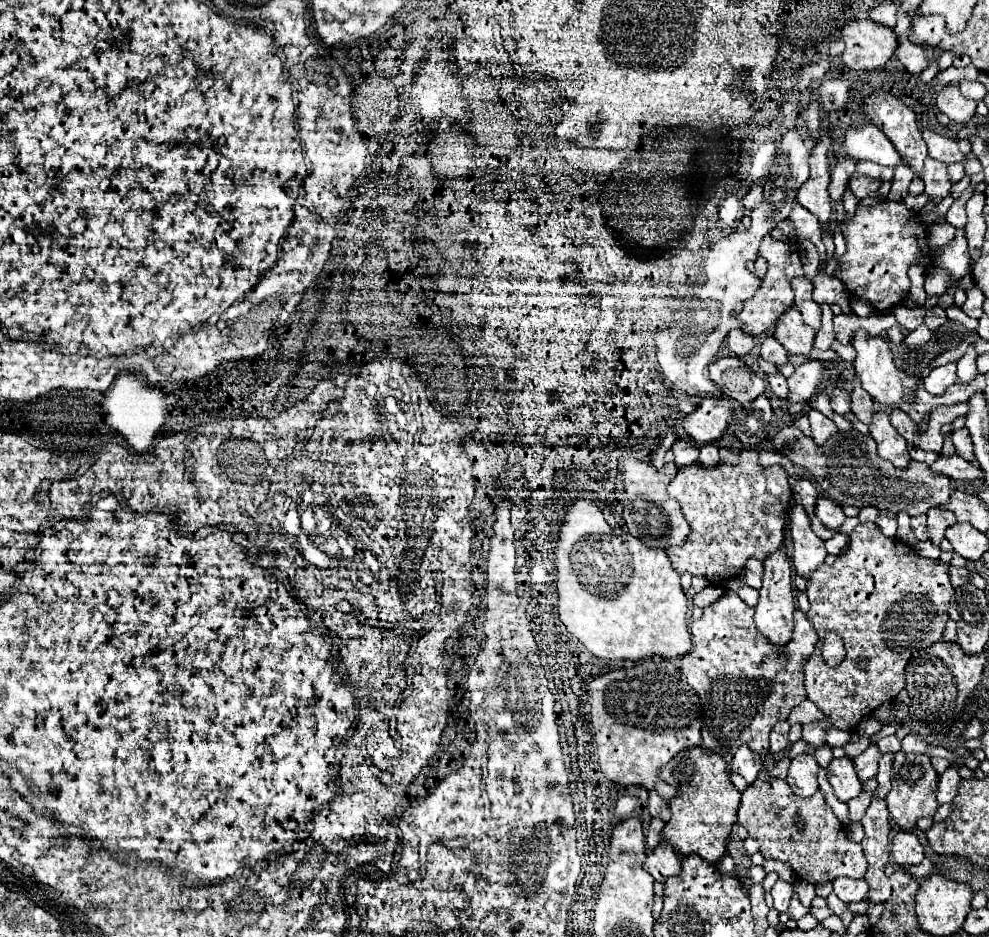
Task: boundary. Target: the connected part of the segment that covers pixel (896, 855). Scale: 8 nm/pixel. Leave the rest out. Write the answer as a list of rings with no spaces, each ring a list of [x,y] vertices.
[[[898,832],[892,840],[892,860],[898,866],[912,866],[920,864],[924,858],[924,848],[916,834],[912,832]]]

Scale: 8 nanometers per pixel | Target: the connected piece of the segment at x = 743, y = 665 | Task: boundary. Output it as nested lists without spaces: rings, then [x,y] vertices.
[[[724,592],[720,600],[712,602],[712,606],[704,608],[704,614],[700,620],[690,624],[690,634],[694,638],[692,652],[680,656],[680,672],[686,676],[688,684],[696,690],[702,702],[702,748],[714,754],[732,756],[740,744],[748,744],[750,750],[754,750],[760,756],[766,756],[768,746],[768,734],[774,728],[778,720],[786,720],[790,710],[798,706],[802,700],[806,700],[804,690],[804,662],[814,652],[818,634],[812,628],[812,622],[802,614],[800,610],[794,612],[794,636],[784,646],[784,656],[778,652],[776,646],[772,646],[754,626],[752,622],[754,608],[748,606],[736,592]]]

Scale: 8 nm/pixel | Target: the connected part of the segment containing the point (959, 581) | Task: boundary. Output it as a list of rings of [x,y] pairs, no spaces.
[[[950,566],[950,582],[952,582],[954,588],[968,584],[970,582],[968,576],[970,576],[968,568],[954,568],[954,566]]]

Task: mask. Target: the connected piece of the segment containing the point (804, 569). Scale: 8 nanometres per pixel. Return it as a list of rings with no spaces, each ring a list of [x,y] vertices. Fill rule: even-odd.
[[[800,504],[790,508],[790,532],[794,540],[792,564],[796,572],[808,580],[810,574],[824,562],[826,548],[824,540],[810,530],[810,518]]]

